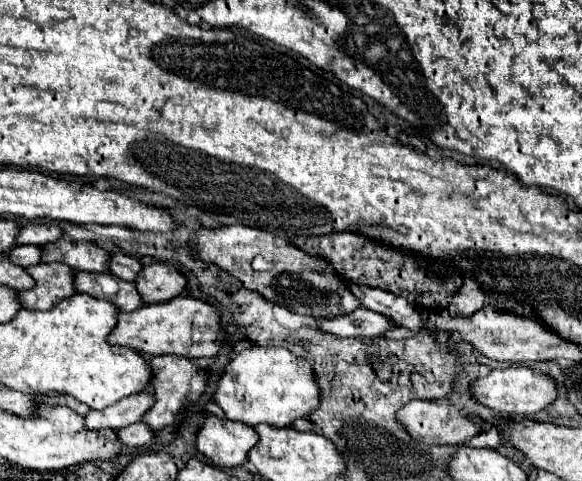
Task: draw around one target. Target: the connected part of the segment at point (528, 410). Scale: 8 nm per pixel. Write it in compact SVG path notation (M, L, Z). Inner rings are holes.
M507 368L507 370L491 370L487 376L481 376L469 384L469 392L483 406L503 414L503 416L531 416L543 410L549 402L555 400L557 388L551 378L545 374L533 372L531 368Z

